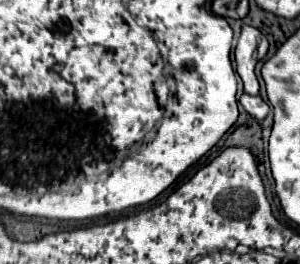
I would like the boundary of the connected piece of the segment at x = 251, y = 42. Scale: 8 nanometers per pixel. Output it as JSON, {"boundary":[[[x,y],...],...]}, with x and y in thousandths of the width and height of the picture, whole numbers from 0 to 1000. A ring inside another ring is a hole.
{"boundary":[[[810,98],[783,174],[783,235],[790,235],[790,273],[817,318],[817,348],[837,364],[863,356],[850,242],[890,205],[890,182],[897,182],[897,159],[857,106]]]}

